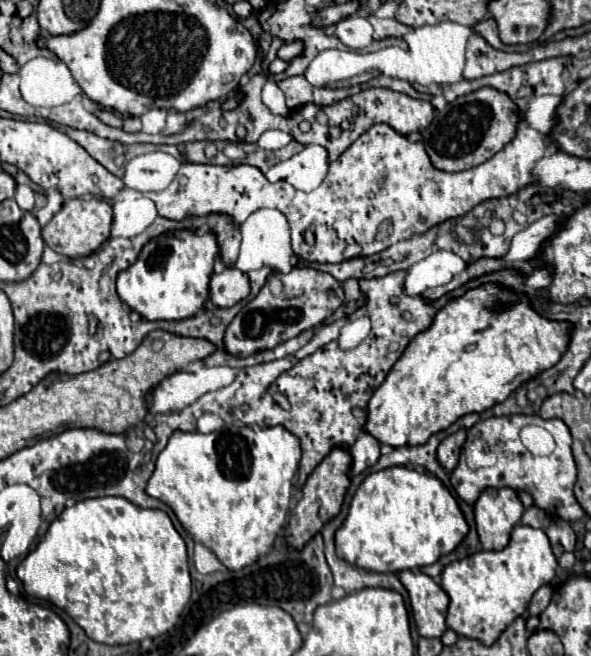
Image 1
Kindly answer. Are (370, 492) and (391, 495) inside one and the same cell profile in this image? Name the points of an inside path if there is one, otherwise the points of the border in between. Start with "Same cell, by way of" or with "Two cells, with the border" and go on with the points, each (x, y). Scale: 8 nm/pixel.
Same cell, by way of (369, 487), (374, 478)

